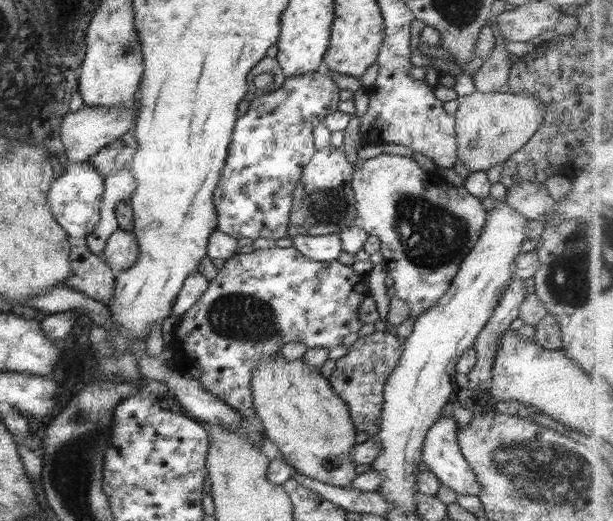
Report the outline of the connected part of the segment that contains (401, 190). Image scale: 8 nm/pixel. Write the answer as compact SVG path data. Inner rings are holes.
M381 153L374 158L359 159L353 167L354 178L351 185L355 192L355 224L369 235L380 237L380 251L387 272L394 280L396 297L407 302L409 307L409 317L392 331L395 336L406 339L412 333L415 318L432 309L448 292L459 265L478 242L489 212L484 209L479 198L465 188L446 187L436 174L422 170L412 157Z

